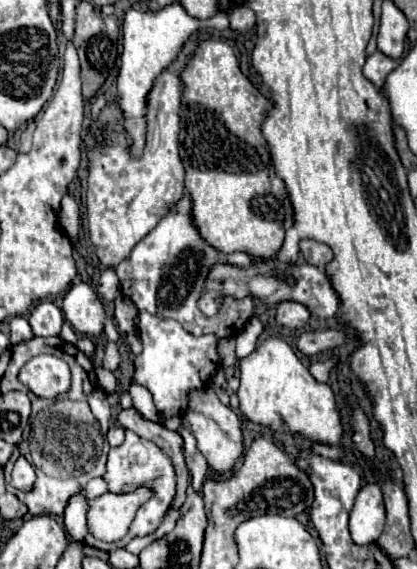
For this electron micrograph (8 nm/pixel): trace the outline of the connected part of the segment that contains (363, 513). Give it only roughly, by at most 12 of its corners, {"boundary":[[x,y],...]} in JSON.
{"boundary":[[366,483],[350,511],[356,545],[378,541],[386,511],[378,483]]}

